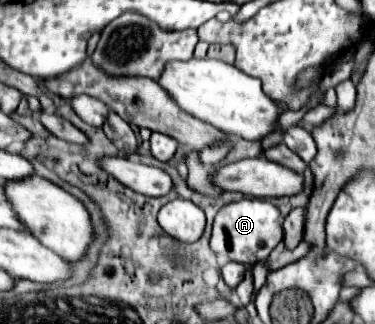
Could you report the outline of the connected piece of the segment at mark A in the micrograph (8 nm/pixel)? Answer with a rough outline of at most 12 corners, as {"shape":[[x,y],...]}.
{"shape":[[264,198],[226,204],[210,248],[254,266],[282,242],[280,210]]}

